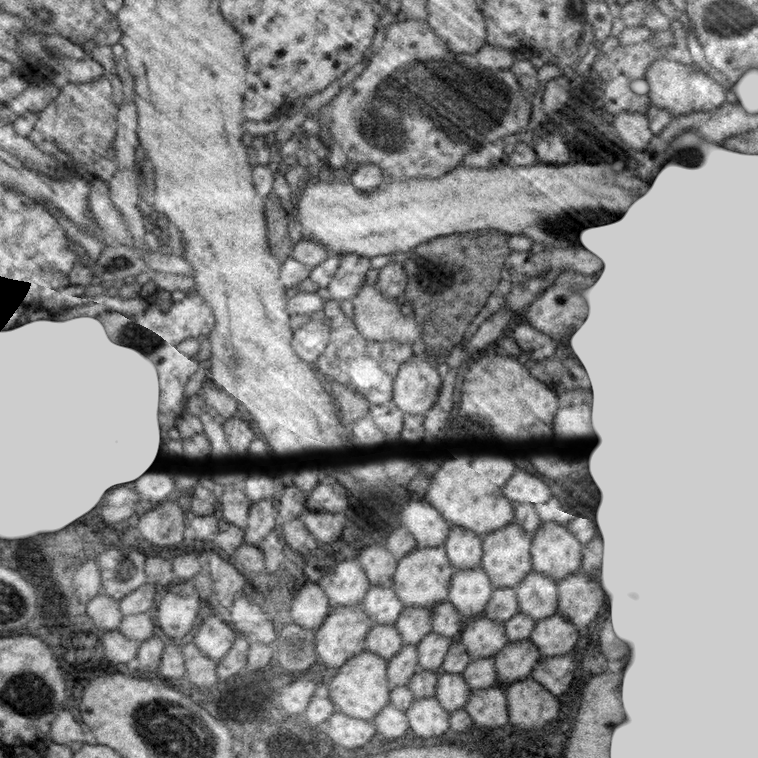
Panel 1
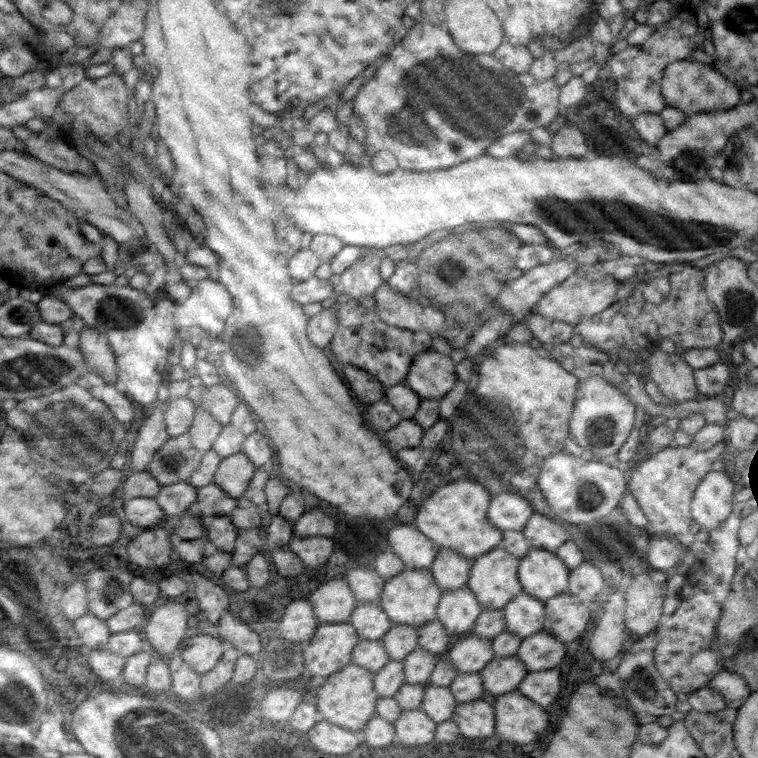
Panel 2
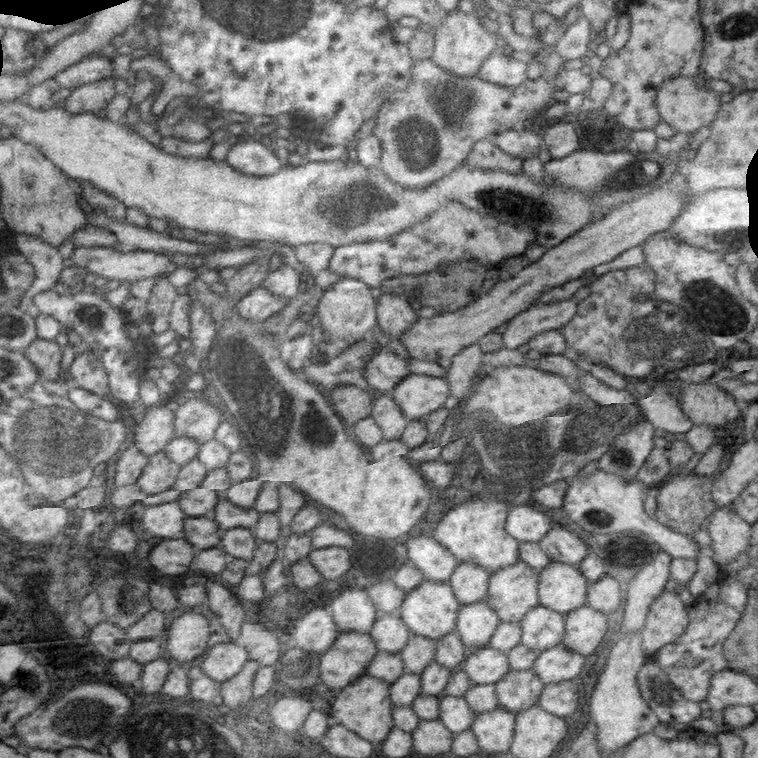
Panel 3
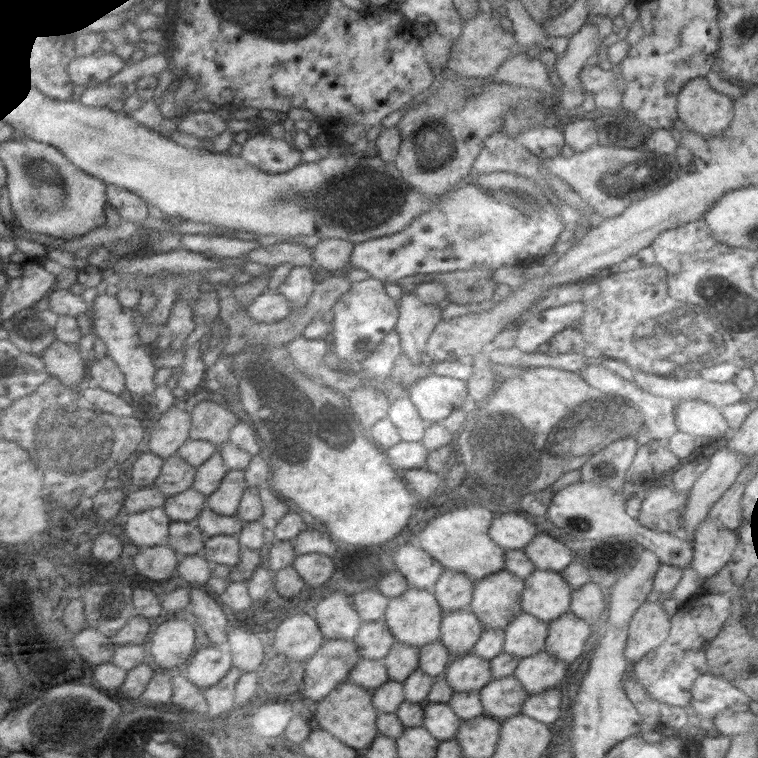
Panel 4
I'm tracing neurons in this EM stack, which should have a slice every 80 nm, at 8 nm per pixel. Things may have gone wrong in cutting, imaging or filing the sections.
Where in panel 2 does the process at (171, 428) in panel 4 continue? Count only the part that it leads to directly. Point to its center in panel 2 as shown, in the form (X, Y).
(178, 412)

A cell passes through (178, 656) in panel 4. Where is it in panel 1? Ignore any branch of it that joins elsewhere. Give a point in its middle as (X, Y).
(178, 610)

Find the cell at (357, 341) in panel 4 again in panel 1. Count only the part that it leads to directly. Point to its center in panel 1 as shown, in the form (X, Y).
(350, 277)

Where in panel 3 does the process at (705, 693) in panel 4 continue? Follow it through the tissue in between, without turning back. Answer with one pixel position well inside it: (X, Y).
(730, 688)

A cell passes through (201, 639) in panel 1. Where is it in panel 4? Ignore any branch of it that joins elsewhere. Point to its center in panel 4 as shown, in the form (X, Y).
(208, 667)

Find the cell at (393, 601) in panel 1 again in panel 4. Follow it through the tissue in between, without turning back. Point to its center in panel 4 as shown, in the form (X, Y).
(374, 641)

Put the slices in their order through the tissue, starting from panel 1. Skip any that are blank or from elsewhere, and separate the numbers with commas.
1, 2, 3, 4

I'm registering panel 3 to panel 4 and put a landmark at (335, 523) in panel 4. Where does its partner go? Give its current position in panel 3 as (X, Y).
(352, 520)

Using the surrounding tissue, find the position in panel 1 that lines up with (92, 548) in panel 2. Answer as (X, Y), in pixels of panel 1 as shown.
(105, 529)

